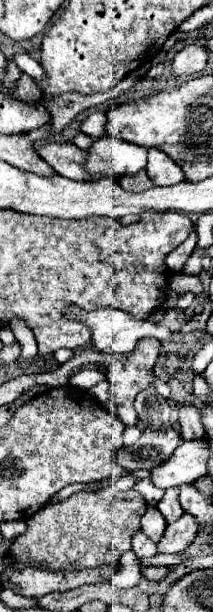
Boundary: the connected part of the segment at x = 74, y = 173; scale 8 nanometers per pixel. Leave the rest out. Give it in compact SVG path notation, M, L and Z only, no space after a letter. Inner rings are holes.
M47 143L43 147L37 147L37 153L41 159L45 159L51 169L67 179L73 181L89 181L91 175L85 169L87 163L87 151L81 151L73 143Z

